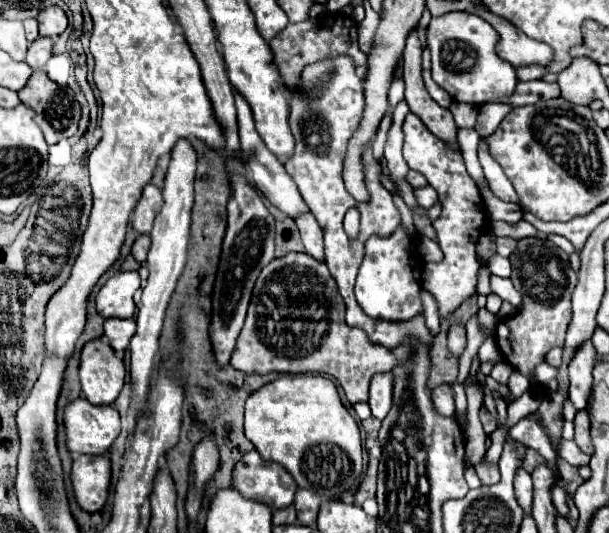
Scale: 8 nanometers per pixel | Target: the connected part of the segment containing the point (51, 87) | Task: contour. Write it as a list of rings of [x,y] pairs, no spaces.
[[[36,70],[28,84],[18,92],[22,104],[32,108],[36,112],[36,124],[40,124],[44,138],[48,144],[56,144],[62,138],[70,138],[78,130],[78,120],[80,120],[80,104],[74,100],[74,92],[70,88],[62,88],[56,82],[52,82],[44,72]]]

